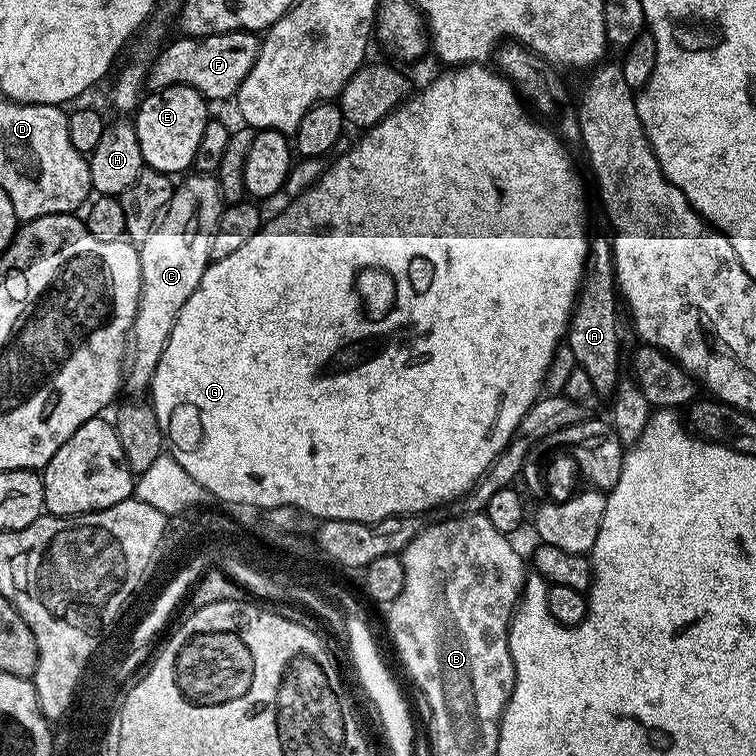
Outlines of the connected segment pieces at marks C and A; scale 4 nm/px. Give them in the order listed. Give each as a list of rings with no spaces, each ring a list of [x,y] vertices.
[[[192,174],[184,179],[188,178],[181,184],[179,181],[160,223],[139,245],[142,286],[138,314],[130,333],[134,347],[126,372],[127,387],[132,387],[136,394],[149,391],[158,358],[162,358],[162,350],[170,338],[174,322],[210,263],[212,235],[216,233],[216,223],[222,211],[220,188],[212,174]]]
[[[606,235],[591,241],[590,259],[584,274],[584,283],[576,302],[576,309],[572,312],[572,320],[568,323],[566,346],[574,354],[578,367],[586,370],[590,377],[590,386],[593,393],[615,393],[621,383],[620,377],[620,312],[622,316],[622,304],[618,299],[616,286],[616,266],[612,263],[612,242]]]

